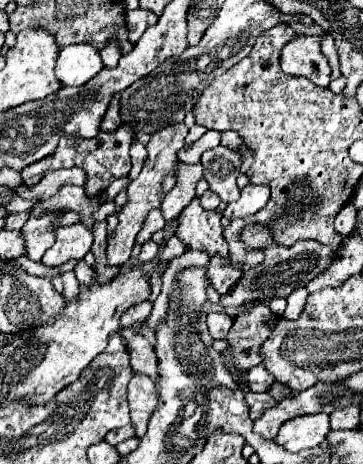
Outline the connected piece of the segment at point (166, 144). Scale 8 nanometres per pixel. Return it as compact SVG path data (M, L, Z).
M180 122L180 124L172 124L172 126L166 126L166 128L158 130L158 132L154 132L152 138L150 138L150 142L146 144L148 164L142 168L142 172L138 174L138 178L128 184L128 188L126 188L126 204L118 212L118 226L116 226L116 230L112 234L106 236L106 242L108 242L106 244L108 266L122 266L130 258L130 252L132 252L132 246L134 246L134 238L140 232L146 214L152 208L158 208L160 202L162 202L160 182L162 182L162 178L166 174L170 174L172 166L178 162L176 152L184 146L186 134L188 134L188 130L186 130L184 122Z

